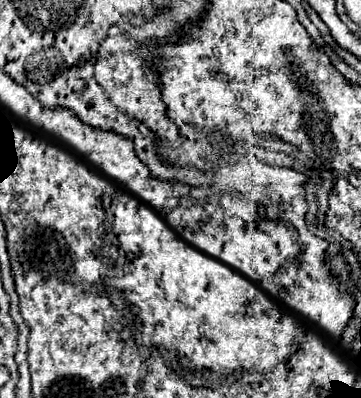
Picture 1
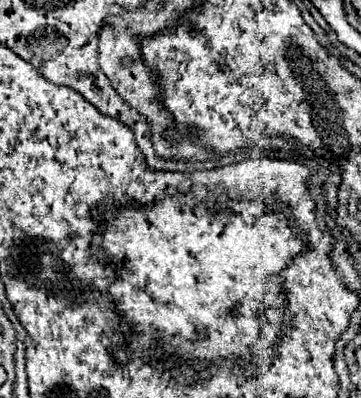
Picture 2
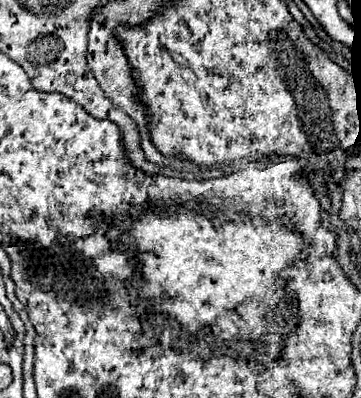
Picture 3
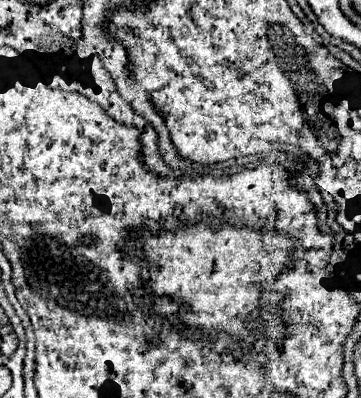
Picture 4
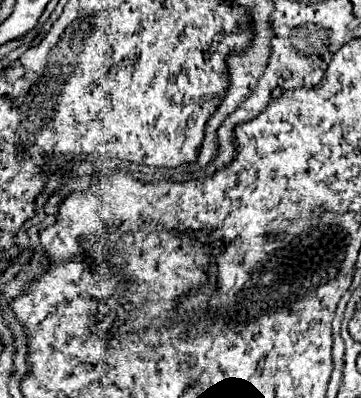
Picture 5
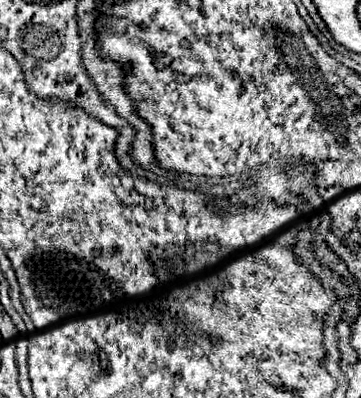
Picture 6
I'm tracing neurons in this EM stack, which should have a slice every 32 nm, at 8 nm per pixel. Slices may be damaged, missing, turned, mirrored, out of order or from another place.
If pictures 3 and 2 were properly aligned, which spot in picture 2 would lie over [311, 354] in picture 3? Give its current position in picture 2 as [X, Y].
[295, 358]

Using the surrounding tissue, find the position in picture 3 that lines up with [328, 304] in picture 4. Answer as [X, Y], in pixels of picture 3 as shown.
[330, 297]

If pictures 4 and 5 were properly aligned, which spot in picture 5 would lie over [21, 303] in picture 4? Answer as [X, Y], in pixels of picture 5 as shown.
[347, 288]

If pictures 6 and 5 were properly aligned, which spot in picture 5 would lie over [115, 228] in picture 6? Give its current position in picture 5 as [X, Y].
[248, 219]

